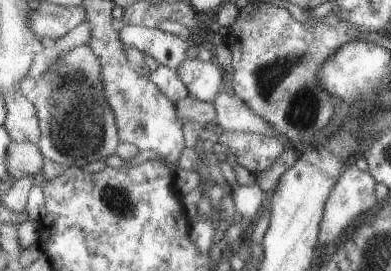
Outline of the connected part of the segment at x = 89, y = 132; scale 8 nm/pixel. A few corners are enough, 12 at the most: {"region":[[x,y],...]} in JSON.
{"region":[[87,43],[35,78],[46,161],[118,152],[101,60]]}

